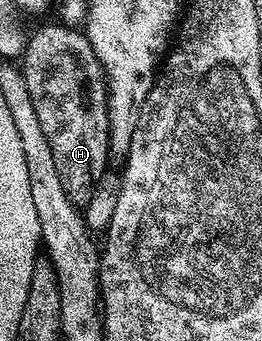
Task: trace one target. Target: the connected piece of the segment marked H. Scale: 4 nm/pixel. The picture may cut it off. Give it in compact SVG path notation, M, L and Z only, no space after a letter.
M48 23L29 34L22 70L42 133L46 133L50 144L62 189L66 189L66 197L70 197L77 209L84 209L95 197L96 179L103 177L110 160L108 84L87 34L75 26L60 23Z

